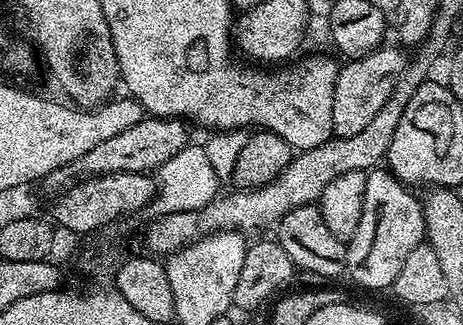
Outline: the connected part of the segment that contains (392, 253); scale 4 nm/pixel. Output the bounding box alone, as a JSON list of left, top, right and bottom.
[346,167,425,289]

